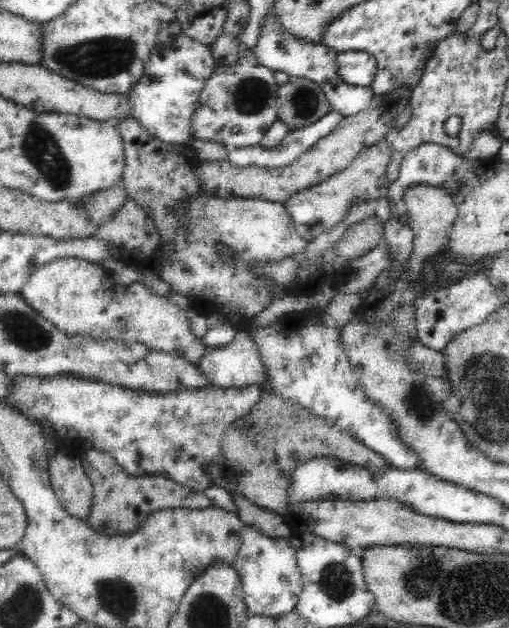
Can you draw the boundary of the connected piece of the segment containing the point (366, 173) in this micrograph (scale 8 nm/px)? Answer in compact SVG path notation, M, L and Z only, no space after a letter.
M384 137L373 146L364 148L344 171L296 192L284 201L283 206L290 214L297 234L303 239L311 240L321 233L329 232L337 223L340 223L354 200L386 198L392 182L386 177L388 163L391 163L390 155L392 155L390 138Z

